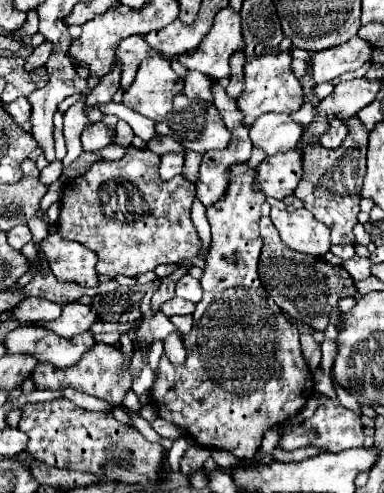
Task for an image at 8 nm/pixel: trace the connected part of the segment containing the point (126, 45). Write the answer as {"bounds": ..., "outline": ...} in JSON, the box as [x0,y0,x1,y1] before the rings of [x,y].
{"bounds":[114,35,154,91],"outline":[[[140,35],[126,37],[118,45],[114,67],[122,69],[122,77],[120,77],[122,91],[126,91],[130,87],[130,83],[134,81],[140,61],[146,59],[146,57],[152,57],[152,55],[154,55],[154,49],[150,49],[150,45],[146,45],[146,41],[142,41]]]}

